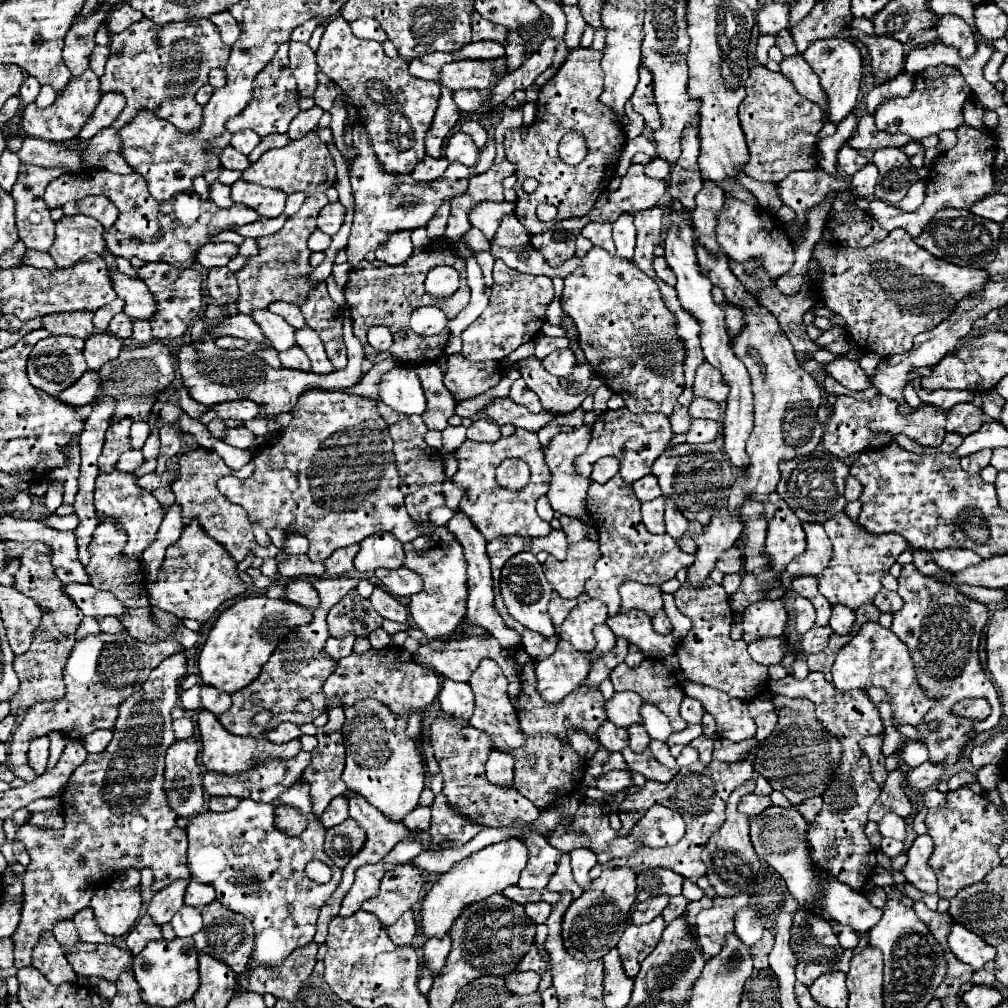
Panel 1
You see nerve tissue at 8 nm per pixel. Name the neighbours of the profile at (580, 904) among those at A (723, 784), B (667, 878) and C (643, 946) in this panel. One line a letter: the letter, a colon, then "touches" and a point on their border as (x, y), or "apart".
A: touches (616, 867)
B: touches (636, 888)
C: touches (621, 934)

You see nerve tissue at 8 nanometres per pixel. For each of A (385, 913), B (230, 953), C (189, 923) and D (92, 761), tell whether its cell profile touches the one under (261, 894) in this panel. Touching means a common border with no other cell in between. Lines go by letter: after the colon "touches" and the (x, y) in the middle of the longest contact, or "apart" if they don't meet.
A: apart
B: touches (251, 925)
C: apart
D: touches (186, 854)

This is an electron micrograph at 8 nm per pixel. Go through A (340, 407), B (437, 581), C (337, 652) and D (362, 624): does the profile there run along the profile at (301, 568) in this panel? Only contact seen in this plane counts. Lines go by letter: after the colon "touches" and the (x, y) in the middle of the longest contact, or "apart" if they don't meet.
A: touches (313, 561)
B: apart
C: apart
D: apart

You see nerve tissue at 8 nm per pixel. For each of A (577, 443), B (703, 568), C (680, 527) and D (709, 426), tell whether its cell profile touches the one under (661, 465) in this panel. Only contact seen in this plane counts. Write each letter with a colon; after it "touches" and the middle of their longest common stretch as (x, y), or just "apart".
A: apart
B: touches (713, 517)
C: touches (677, 508)
D: touches (699, 442)

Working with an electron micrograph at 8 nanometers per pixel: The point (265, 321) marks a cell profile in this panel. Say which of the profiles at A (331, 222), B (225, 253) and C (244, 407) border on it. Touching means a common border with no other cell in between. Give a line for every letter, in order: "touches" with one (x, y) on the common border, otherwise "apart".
A: apart
B: apart
C: apart

